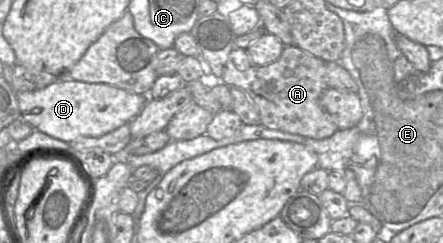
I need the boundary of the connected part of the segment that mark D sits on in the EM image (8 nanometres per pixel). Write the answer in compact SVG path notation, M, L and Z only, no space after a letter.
M73 79L59 80L42 89L17 92L20 118L30 124L33 130L41 131L64 142L71 142L78 137L101 137L130 123L144 107L147 96L105 83L86 83Z

